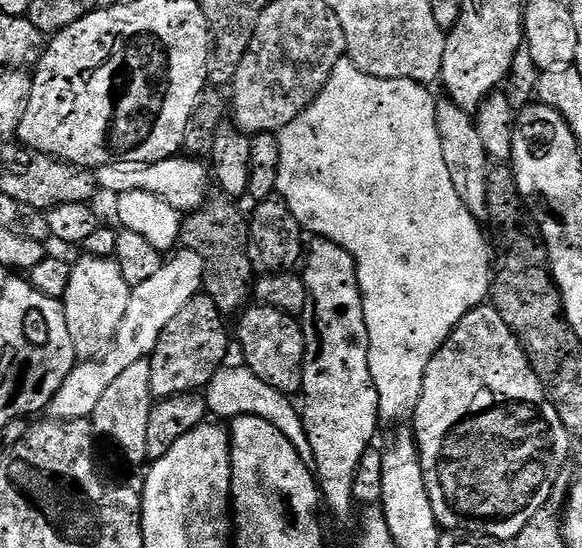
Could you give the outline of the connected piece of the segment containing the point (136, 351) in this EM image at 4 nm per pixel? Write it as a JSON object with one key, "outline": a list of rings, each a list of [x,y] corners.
{"outline":[[[180,248],[174,255],[168,256],[147,282],[132,288],[129,307],[125,307],[125,319],[121,319],[121,327],[117,327],[115,340],[106,352],[98,359],[87,359],[76,364],[65,383],[61,383],[61,391],[53,395],[49,406],[50,416],[57,421],[81,421],[90,418],[101,395],[105,395],[105,390],[115,382],[117,375],[124,373],[132,363],[150,358],[165,327],[173,323],[173,318],[185,308],[185,303],[200,296],[202,287],[201,255]]]}

